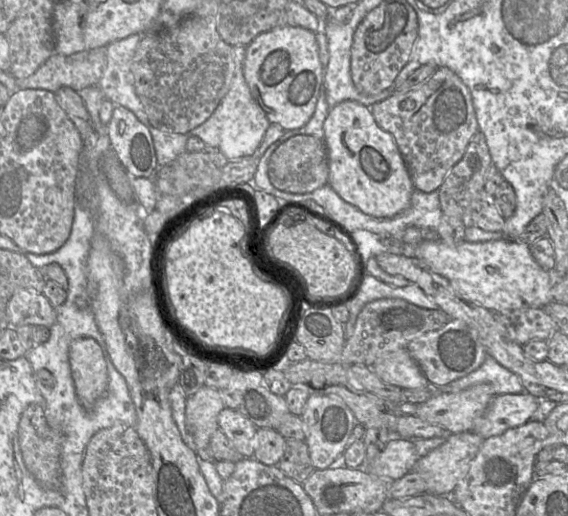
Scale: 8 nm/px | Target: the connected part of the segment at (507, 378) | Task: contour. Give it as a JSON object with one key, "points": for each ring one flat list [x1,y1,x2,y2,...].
{"points":[[487,356,482,365,468,375,439,387,442,392,454,393,482,383,490,384,496,395,525,391,518,376,491,356]]}

